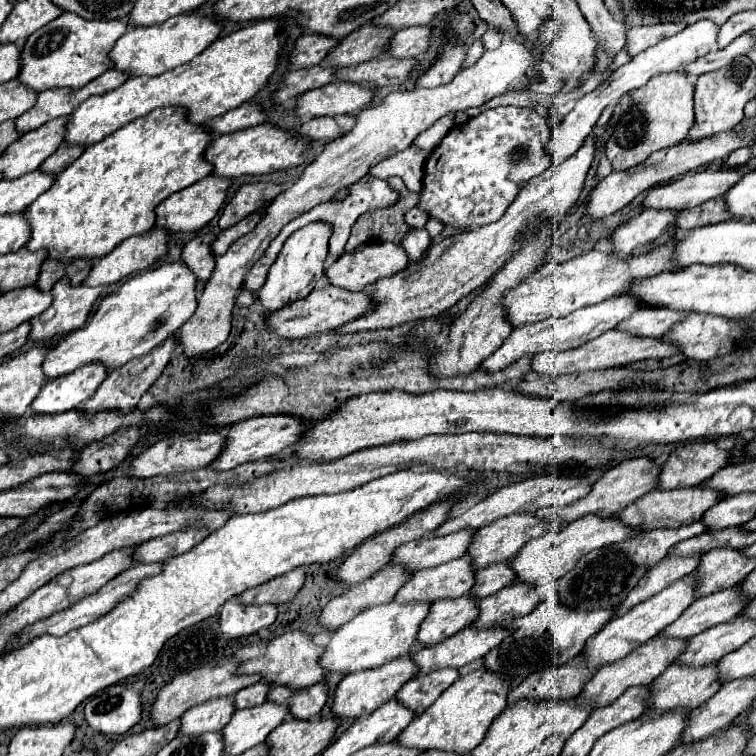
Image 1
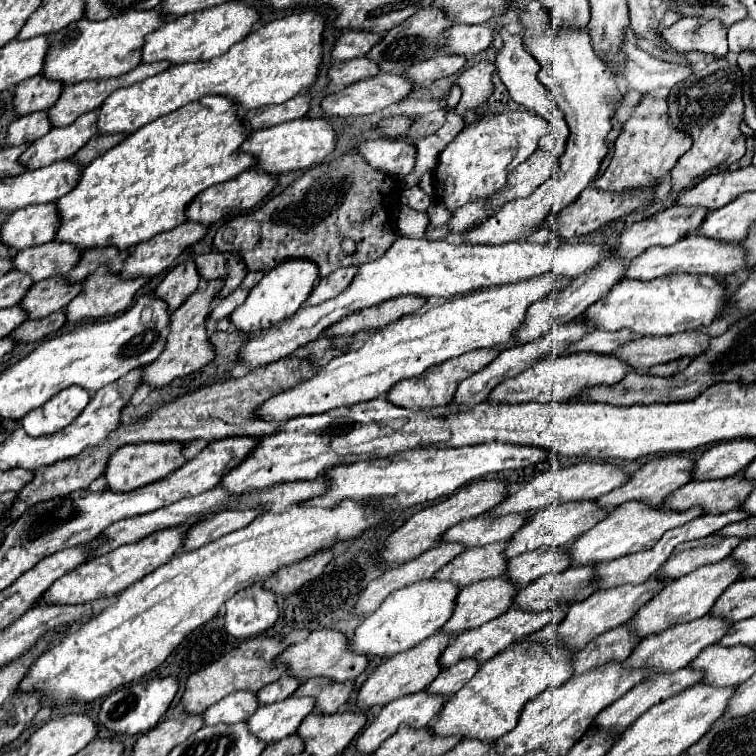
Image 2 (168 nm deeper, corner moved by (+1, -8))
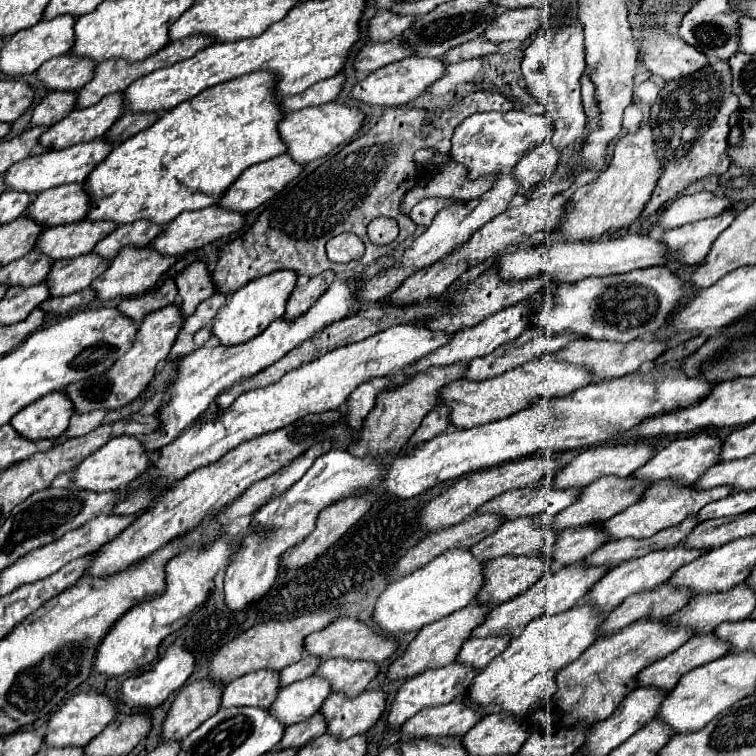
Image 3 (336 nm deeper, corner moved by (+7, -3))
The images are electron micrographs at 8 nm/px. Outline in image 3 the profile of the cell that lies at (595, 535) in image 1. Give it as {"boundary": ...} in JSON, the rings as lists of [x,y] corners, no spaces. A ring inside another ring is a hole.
{"boundary":[[[657,482],[657,486],[649,486],[647,492],[641,496],[639,502],[629,506],[627,510],[615,514],[607,522],[601,524],[607,540],[621,540],[621,538],[649,538],[663,528],[675,526],[689,516],[695,516],[705,504],[725,498],[733,488],[719,486],[711,490],[693,490],[691,486],[669,486],[669,482]]]}

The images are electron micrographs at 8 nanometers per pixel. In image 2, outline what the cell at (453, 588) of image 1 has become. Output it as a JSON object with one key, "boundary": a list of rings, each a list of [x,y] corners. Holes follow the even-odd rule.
{"boundary":[[[507,541],[467,549],[441,571],[437,571],[435,579],[449,579],[465,587],[487,577],[499,577],[503,575],[503,567],[507,567],[507,559],[503,559],[503,547],[507,547]]]}

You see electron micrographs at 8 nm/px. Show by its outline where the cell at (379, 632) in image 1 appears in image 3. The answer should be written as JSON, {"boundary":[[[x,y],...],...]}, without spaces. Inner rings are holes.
{"boundary":[[[465,548],[449,550],[435,558],[433,562],[429,562],[427,566],[423,566],[421,570],[391,582],[377,598],[373,622],[387,634],[419,632],[425,624],[437,622],[453,614],[455,610],[461,610],[467,604],[471,604],[483,582],[481,570],[483,564],[477,562],[477,558],[469,554],[469,550]]]}

